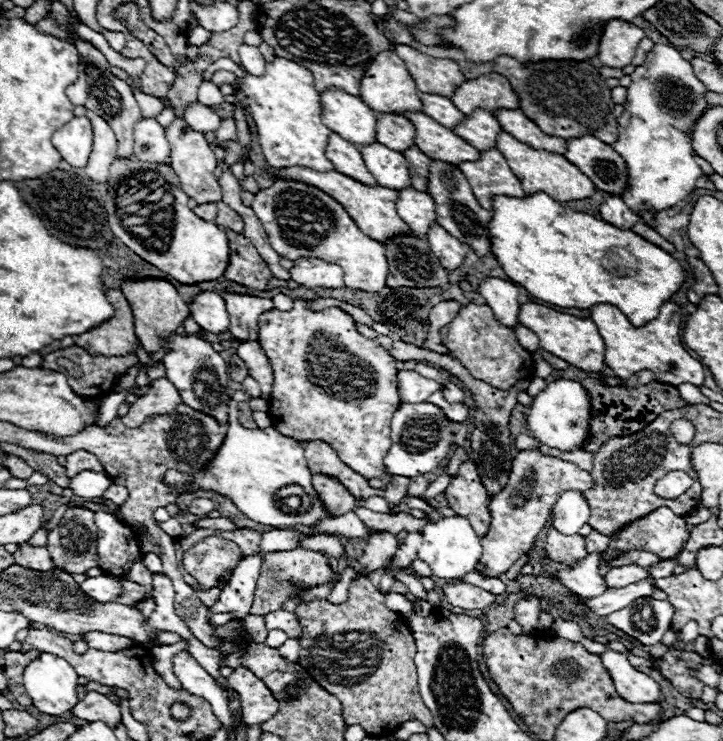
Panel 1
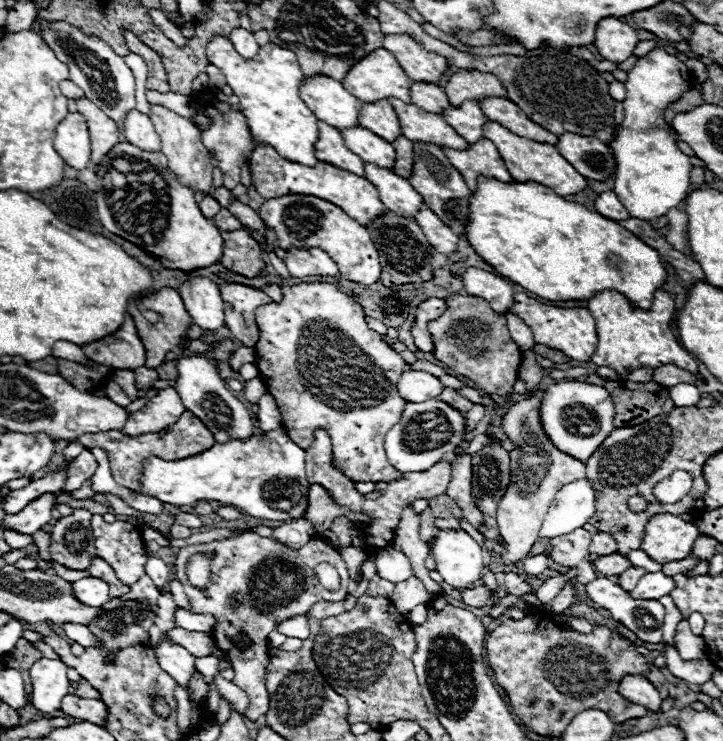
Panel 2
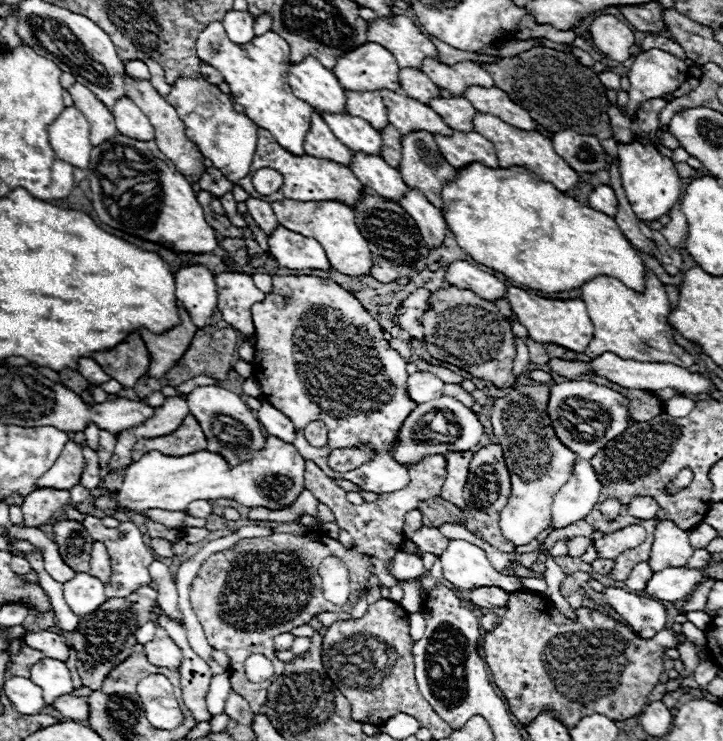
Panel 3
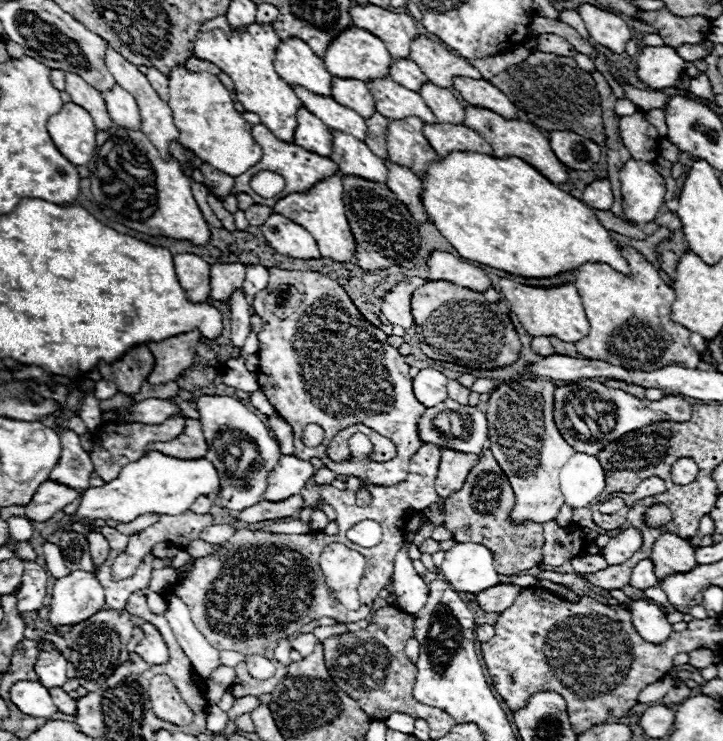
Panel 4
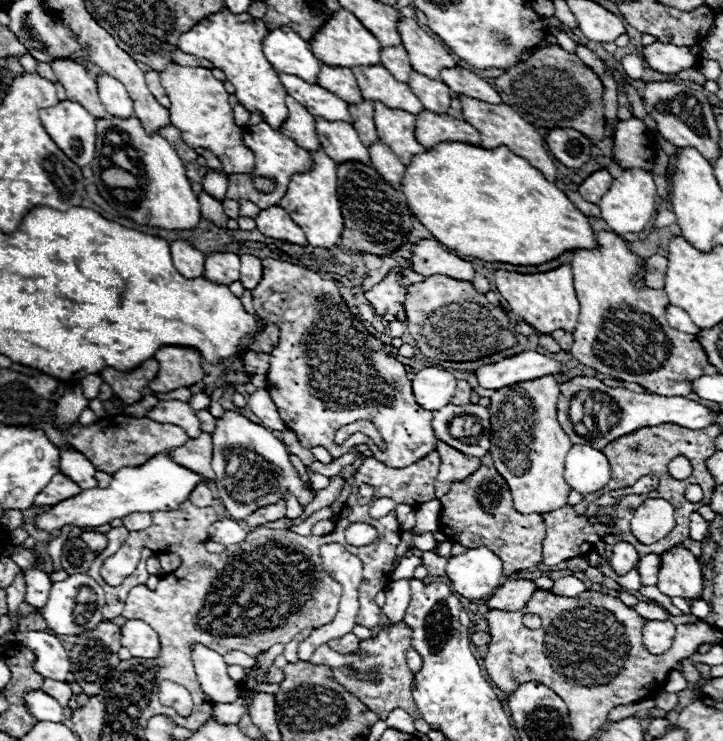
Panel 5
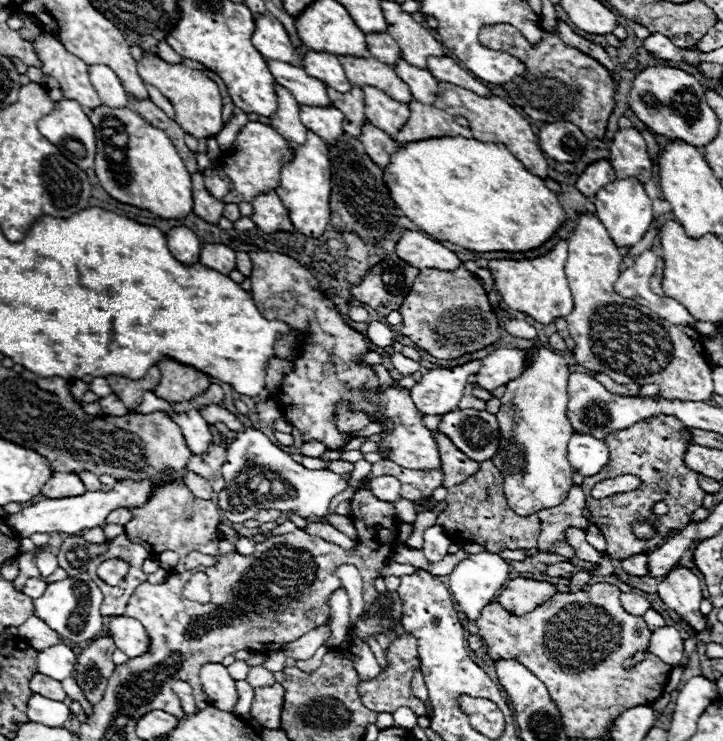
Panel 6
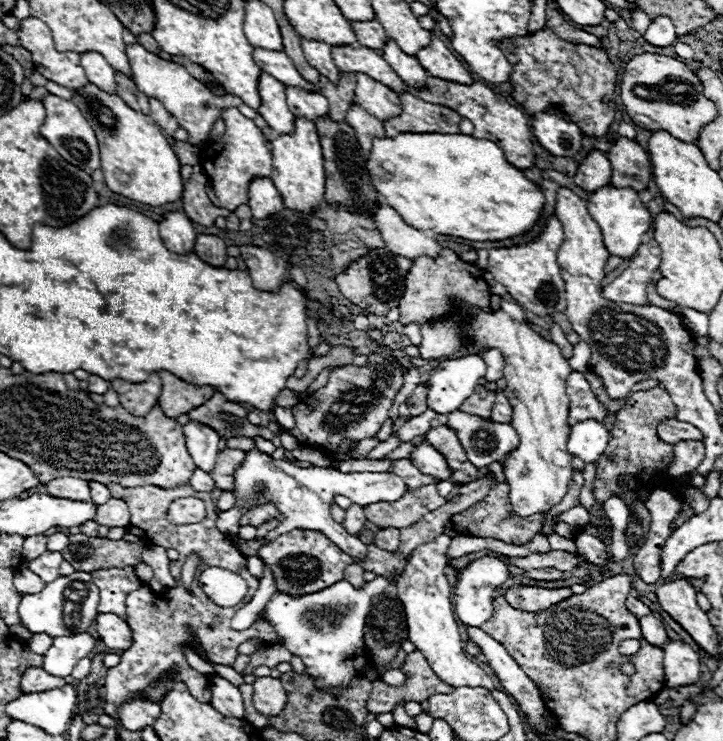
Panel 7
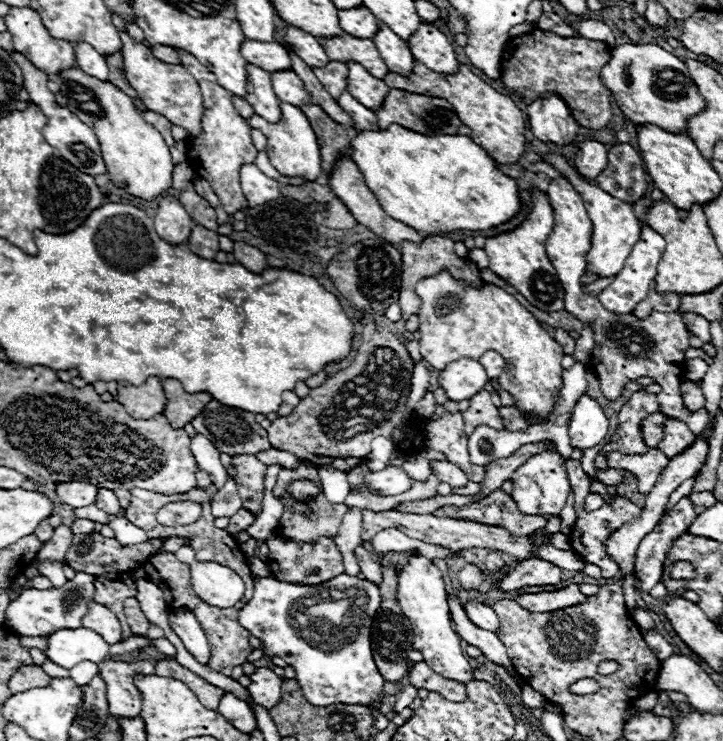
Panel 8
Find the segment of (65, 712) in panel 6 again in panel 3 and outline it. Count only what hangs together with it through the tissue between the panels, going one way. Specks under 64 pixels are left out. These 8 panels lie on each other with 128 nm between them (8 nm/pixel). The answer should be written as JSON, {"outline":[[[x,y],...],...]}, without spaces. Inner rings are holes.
{"outline":[[[12,676],[6,684],[4,684],[6,696],[12,702],[12,706],[20,712],[20,714],[40,714],[46,706],[44,706],[44,698],[42,698],[42,688],[36,686],[30,678],[20,678],[20,676]]]}

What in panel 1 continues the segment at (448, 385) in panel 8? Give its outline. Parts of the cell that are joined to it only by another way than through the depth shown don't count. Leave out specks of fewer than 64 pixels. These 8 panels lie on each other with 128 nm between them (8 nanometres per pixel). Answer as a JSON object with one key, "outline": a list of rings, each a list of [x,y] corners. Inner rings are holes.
{"outline":[[[400,370],[398,380],[400,380],[400,384],[398,384],[400,400],[408,402],[408,404],[426,402],[428,396],[432,396],[434,392],[438,392],[442,388],[436,380],[424,378],[414,370]]]}

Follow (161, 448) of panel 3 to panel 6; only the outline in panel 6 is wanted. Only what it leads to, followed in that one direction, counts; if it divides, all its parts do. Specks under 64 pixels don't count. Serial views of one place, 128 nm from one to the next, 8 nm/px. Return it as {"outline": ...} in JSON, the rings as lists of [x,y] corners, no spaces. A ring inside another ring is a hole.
{"outline":[[[212,444],[212,446],[210,446],[210,452],[208,452],[206,456],[202,456],[202,458],[192,456],[192,458],[190,458],[188,470],[204,476],[204,478],[212,484],[214,492],[220,492],[220,490],[226,488],[226,482],[224,482],[222,472],[220,472],[224,460],[226,460],[226,448]]]}

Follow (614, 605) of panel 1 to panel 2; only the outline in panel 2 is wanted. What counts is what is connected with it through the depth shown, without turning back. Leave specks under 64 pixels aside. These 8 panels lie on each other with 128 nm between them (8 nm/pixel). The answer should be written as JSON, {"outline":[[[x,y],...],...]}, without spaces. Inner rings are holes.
{"outline":[[[648,572],[640,578],[638,586],[630,592],[632,598],[662,598],[676,588],[672,576],[664,576],[664,572]]]}

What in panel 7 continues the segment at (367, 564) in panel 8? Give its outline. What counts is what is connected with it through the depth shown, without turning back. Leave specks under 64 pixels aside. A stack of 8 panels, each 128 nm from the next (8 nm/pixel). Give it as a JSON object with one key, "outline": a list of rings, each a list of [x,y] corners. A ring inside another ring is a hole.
{"outline":[[[260,450],[246,452],[246,462],[236,470],[236,496],[238,496],[238,506],[234,510],[218,514],[216,528],[222,534],[236,536],[238,534],[238,518],[242,512],[246,512],[252,504],[264,504],[264,502],[274,502],[276,508],[284,514],[284,520],[278,527],[268,532],[264,537],[263,545],[272,542],[281,534],[290,532],[294,528],[308,528],[326,534],[340,550],[348,552],[356,562],[366,558],[368,546],[362,544],[358,538],[348,536],[348,532],[342,528],[342,524],[334,522],[330,516],[330,506],[334,494],[342,494],[350,498],[356,504],[374,504],[374,502],[394,502],[406,492],[406,484],[400,476],[394,472],[352,472],[352,474],[342,474],[334,468],[298,468],[282,460],[272,460],[270,454],[264,454]]]}

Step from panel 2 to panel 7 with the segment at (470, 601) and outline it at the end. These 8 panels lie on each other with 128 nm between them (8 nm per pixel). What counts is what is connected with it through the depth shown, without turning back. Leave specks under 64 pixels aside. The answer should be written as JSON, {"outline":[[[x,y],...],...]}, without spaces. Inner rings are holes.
{"outline":[[[512,586],[506,592],[506,600],[512,608],[524,610],[524,612],[540,612],[546,610],[562,600],[572,596],[570,588],[536,588],[536,586]]]}

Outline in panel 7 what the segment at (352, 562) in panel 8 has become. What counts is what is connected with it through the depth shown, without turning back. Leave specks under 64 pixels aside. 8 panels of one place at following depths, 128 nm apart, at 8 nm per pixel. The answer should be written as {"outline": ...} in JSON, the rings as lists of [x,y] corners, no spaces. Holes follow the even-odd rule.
{"outline":[[[352,504],[348,510],[346,510],[346,520],[342,522],[346,532],[350,536],[360,536],[360,530],[364,528],[364,522],[366,522],[366,516],[362,512],[362,506],[358,504]],[[358,562],[348,564],[348,566],[346,566],[346,570],[344,570],[344,578],[346,578],[352,586],[356,586],[356,588],[360,588],[360,586],[364,584],[362,574],[364,574],[364,568],[362,568]]]}

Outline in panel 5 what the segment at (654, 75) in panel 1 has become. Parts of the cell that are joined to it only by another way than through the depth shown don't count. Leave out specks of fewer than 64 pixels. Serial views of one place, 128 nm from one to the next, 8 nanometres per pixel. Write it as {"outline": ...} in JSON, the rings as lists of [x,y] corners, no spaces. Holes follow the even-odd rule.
{"outline":[[[656,40],[650,46],[644,46],[642,50],[644,60],[662,74],[678,74],[690,66],[698,64],[698,56],[690,52],[686,46],[672,46],[666,42]],[[628,170],[620,174],[614,180],[612,188],[600,198],[598,208],[600,208],[600,218],[610,226],[610,230],[614,230],[620,236],[644,230],[652,214],[656,212],[656,184],[652,180],[652,174],[644,170]]]}

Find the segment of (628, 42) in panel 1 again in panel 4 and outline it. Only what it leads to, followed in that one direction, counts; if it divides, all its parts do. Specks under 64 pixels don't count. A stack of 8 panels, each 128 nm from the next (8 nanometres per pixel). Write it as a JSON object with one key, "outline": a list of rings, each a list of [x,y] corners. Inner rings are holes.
{"outline":[[[592,4],[578,6],[578,14],[582,16],[594,44],[602,44],[612,52],[624,52],[624,44],[630,40],[630,30],[620,16]]]}

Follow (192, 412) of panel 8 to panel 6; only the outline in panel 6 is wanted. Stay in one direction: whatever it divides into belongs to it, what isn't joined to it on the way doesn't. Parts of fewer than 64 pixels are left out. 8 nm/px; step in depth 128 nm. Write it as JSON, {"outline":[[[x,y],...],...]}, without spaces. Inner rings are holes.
{"outline":[[[162,360],[158,368],[162,372],[162,380],[154,388],[154,394],[166,402],[192,400],[192,396],[198,396],[210,386],[210,378],[206,374],[174,360]]]}

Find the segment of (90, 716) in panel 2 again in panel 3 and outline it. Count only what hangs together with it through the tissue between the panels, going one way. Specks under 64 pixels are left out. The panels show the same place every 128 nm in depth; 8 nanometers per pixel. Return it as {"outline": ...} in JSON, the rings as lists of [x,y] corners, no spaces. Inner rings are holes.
{"outline":[[[58,696],[56,702],[52,704],[62,716],[70,718],[70,720],[76,720],[76,722],[84,722],[88,720],[88,704],[86,704],[86,698],[80,698],[80,696]]]}

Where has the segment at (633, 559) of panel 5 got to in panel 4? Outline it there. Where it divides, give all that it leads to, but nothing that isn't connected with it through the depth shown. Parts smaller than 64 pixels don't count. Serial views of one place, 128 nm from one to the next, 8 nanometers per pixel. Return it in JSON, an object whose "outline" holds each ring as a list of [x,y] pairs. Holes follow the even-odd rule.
{"outline":[[[628,528],[628,530],[620,532],[618,536],[610,538],[610,542],[602,548],[602,556],[606,558],[608,566],[624,564],[624,560],[628,560],[634,552],[638,552],[640,546],[642,546],[640,530]]]}

